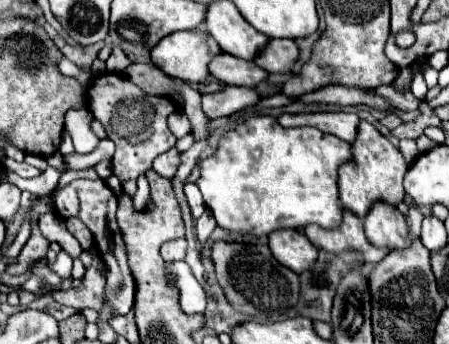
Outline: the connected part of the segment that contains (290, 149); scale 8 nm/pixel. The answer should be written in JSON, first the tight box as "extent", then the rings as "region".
{"extent":[196,115,352,235],"region":[[[254,115],[220,137],[216,153],[200,163],[200,177],[196,185],[206,205],[212,209],[216,223],[234,233],[252,231],[254,235],[268,235],[276,229],[302,229],[310,223],[332,229],[342,221],[336,173],[342,161],[348,161],[348,157],[352,155],[350,147],[350,143],[322,133],[314,127],[284,129],[276,121],[276,117]]]}

